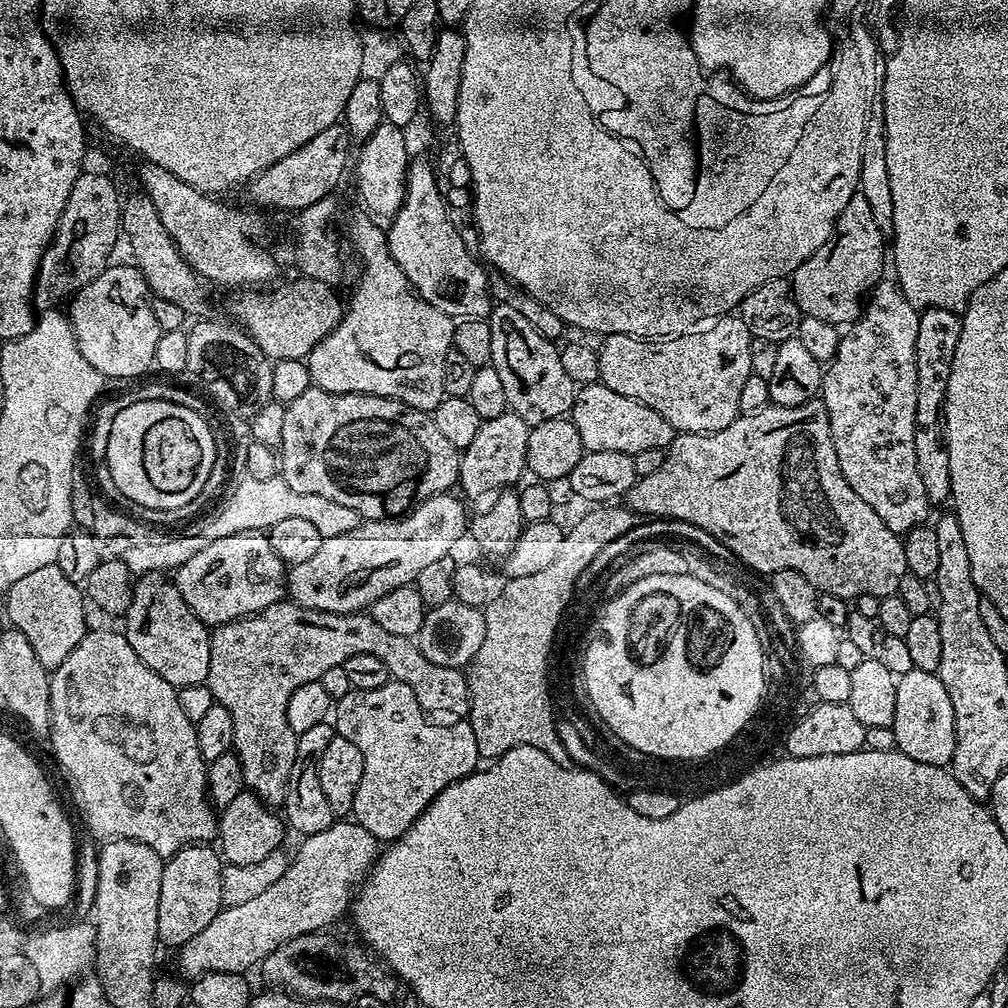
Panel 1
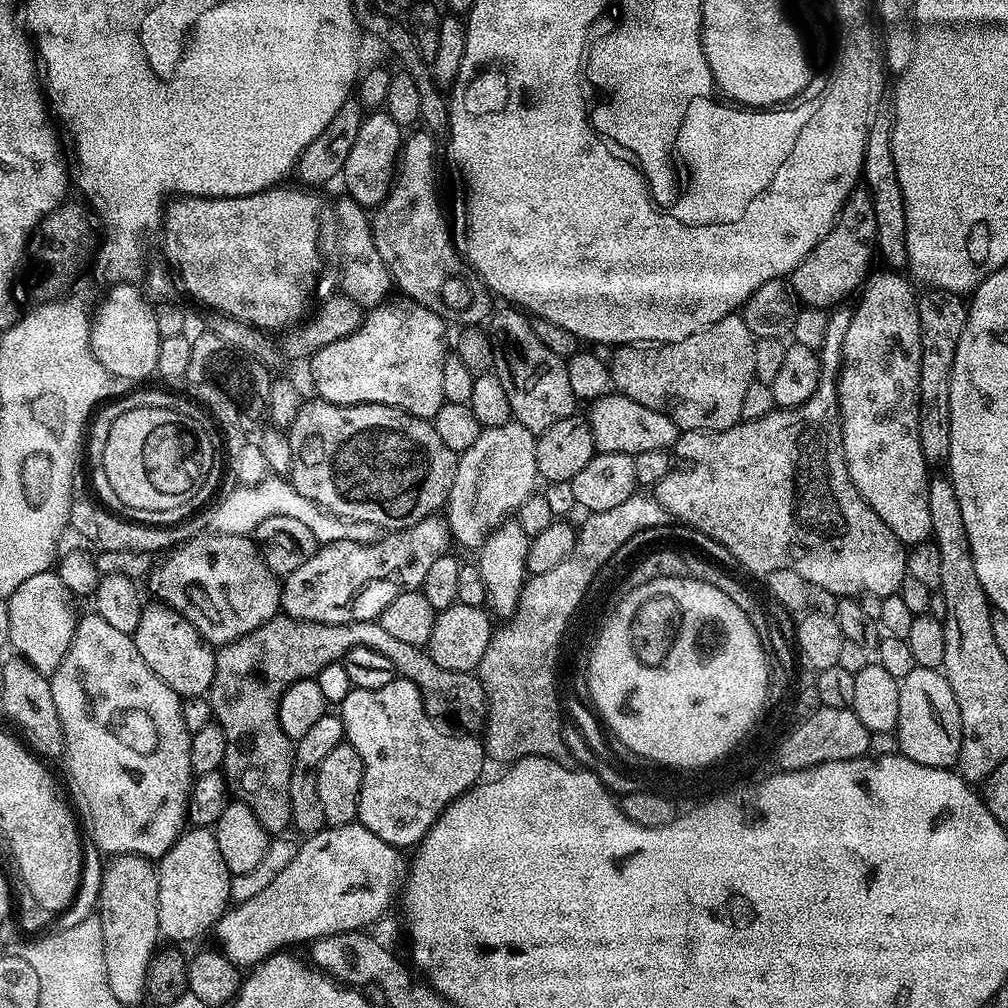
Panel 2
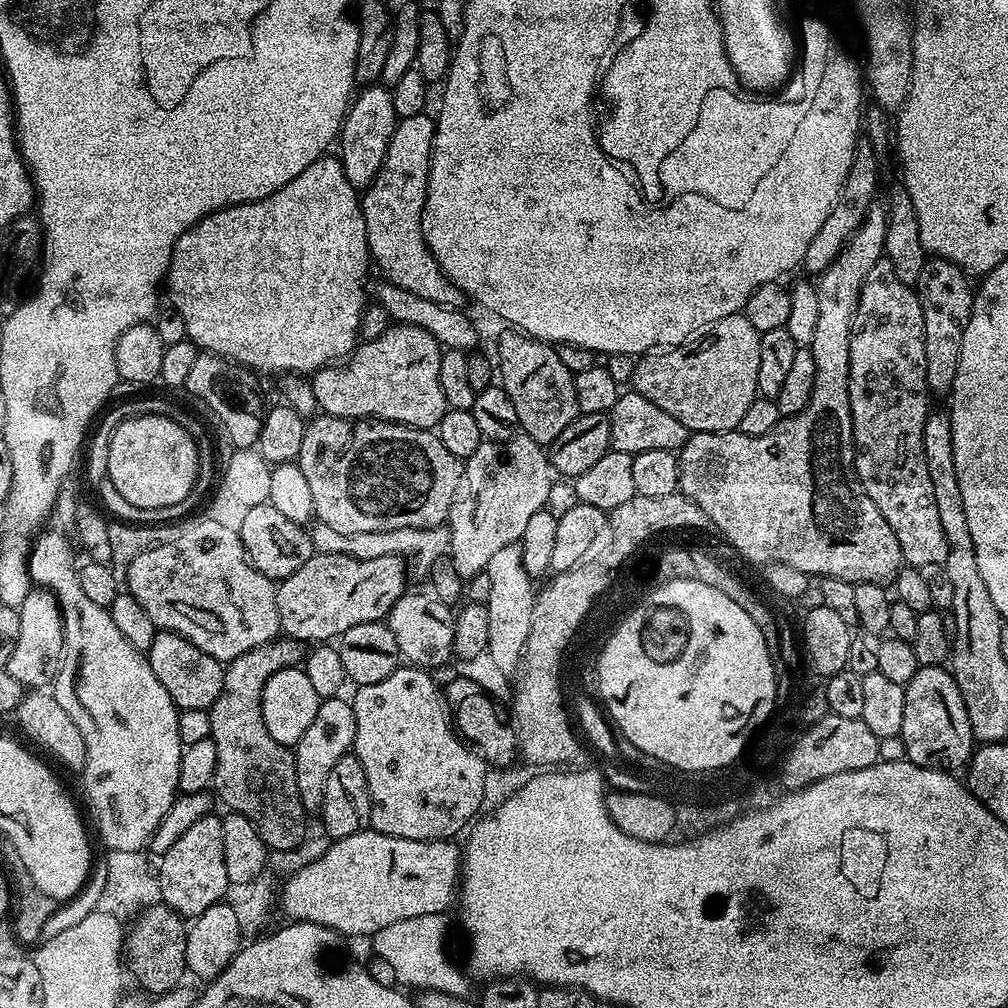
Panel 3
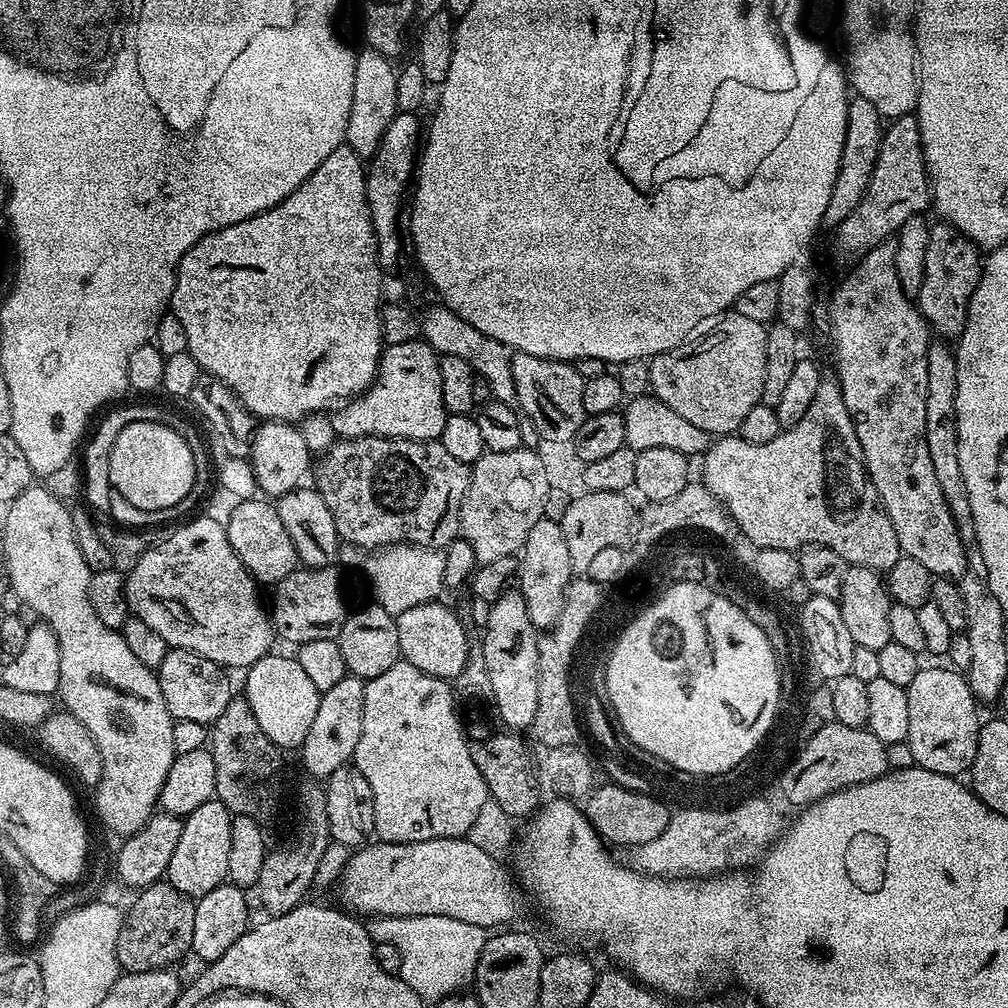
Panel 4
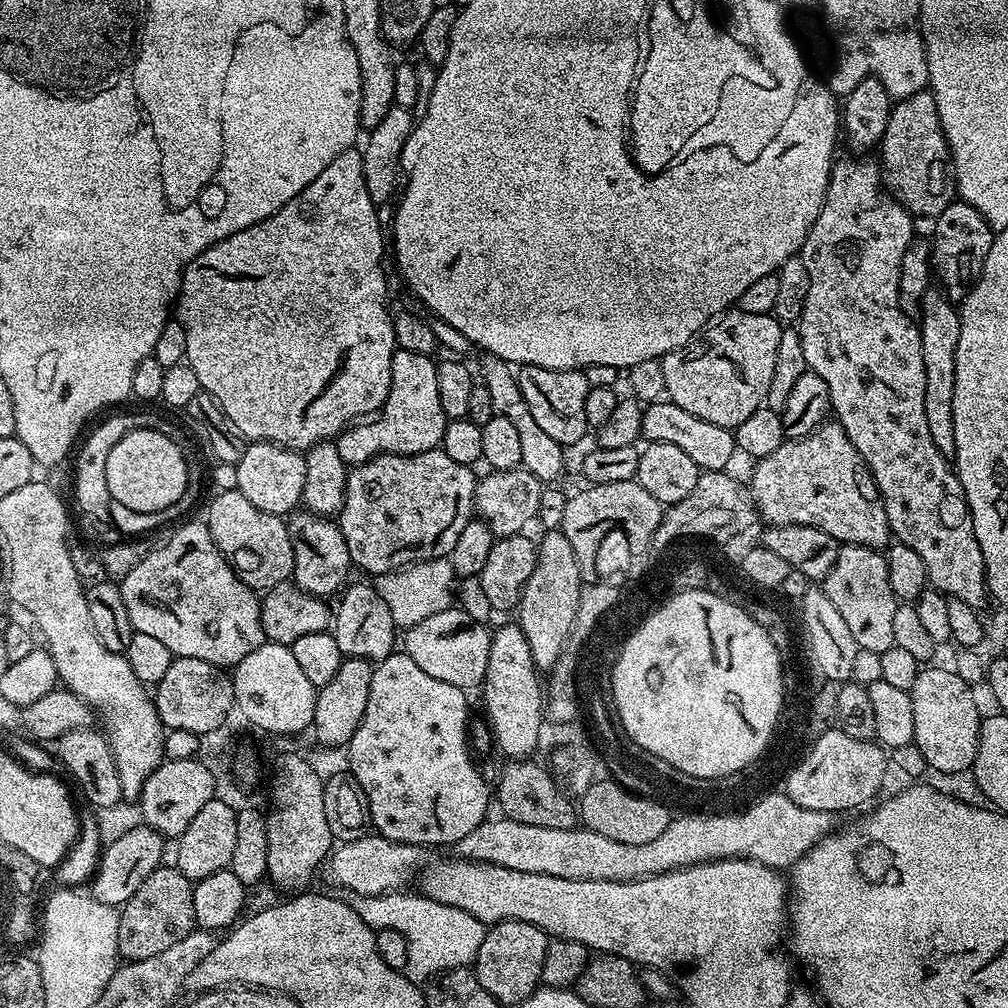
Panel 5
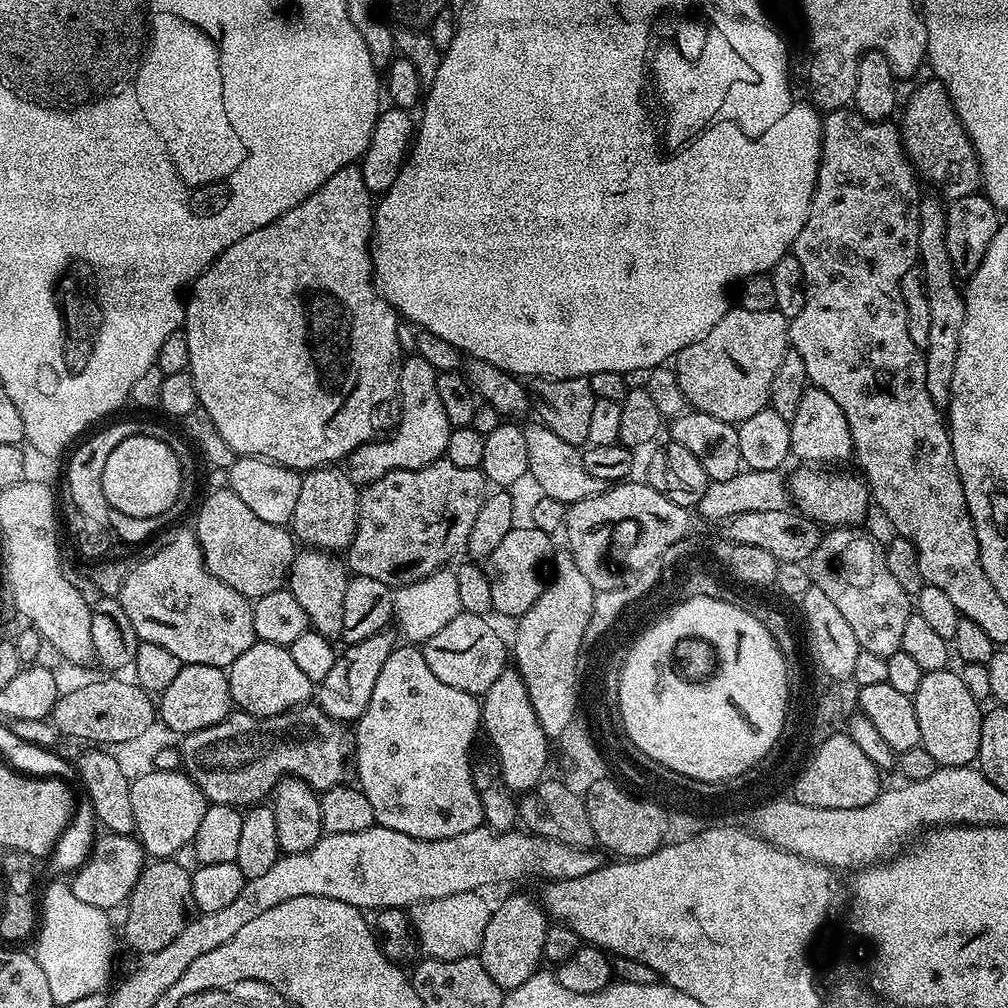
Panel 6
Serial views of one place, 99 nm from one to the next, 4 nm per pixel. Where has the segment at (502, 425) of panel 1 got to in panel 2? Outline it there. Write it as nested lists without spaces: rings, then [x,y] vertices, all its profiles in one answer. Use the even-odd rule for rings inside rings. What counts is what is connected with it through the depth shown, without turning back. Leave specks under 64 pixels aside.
[[[513,420],[505,426],[488,427],[481,429],[477,441],[469,450],[457,457],[454,486],[448,495],[445,515],[448,522],[449,535],[456,541],[472,550],[478,550],[485,539],[505,523],[512,515],[519,511],[538,486],[539,472],[537,470],[537,444],[535,431],[527,423],[520,424]]]

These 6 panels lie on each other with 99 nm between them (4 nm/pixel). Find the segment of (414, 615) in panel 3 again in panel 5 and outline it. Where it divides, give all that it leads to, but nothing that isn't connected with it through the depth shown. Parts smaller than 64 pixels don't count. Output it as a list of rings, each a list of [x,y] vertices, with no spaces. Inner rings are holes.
[[[453,606],[407,629],[402,636],[402,648],[410,658],[414,658],[414,663],[420,669],[430,674],[430,678],[471,690],[475,684],[477,687],[484,683],[486,666],[490,662],[491,641],[492,632],[483,623],[464,612],[461,607]]]

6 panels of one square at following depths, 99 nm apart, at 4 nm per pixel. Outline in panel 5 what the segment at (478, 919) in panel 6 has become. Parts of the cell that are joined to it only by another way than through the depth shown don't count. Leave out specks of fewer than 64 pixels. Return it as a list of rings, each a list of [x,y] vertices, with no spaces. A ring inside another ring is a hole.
[[[397,890],[382,895],[349,895],[347,902],[373,931],[394,929],[406,938],[408,950],[404,973],[412,983],[424,984],[443,972],[469,967],[476,959],[479,946],[482,946],[486,926],[458,907],[434,902],[423,894],[410,893]]]

